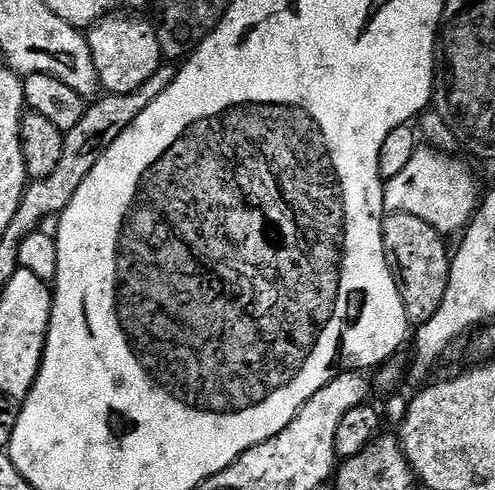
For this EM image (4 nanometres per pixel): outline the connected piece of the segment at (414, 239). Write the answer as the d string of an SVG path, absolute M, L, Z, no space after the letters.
M389 213L383 227L385 254L389 256L401 298L410 322L420 327L428 323L439 311L449 286L449 267L451 252L445 246L446 238L435 227L415 219L415 215Z

